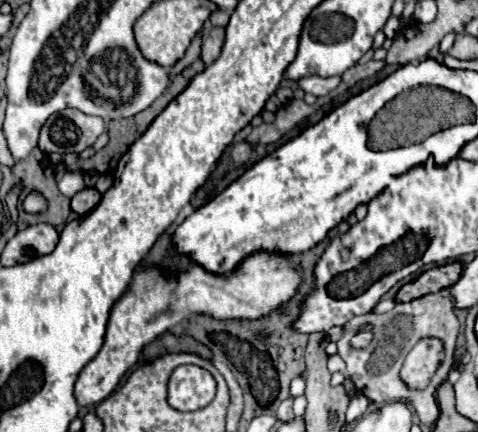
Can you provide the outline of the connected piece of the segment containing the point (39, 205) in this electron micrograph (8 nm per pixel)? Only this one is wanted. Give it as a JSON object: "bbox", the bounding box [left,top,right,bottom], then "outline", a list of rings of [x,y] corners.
{"bbox":[24,193,46,213],"outline":[[[32,193],[32,195],[28,195],[28,197],[24,199],[24,209],[26,209],[28,213],[38,213],[38,211],[44,211],[44,209],[46,209],[46,201],[42,199],[42,195]]]}

